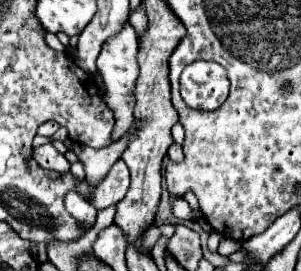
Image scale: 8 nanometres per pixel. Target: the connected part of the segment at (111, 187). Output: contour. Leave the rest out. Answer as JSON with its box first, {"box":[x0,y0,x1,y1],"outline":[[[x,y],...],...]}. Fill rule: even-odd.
{"box":[78,160,130,210],"outline":[[[118,160],[112,170],[108,172],[108,176],[104,178],[104,182],[100,182],[100,186],[90,188],[86,182],[78,188],[78,192],[88,198],[92,194],[92,204],[96,210],[100,208],[108,208],[110,204],[116,204],[124,198],[124,194],[128,192],[128,182],[130,182],[130,170],[128,166]]]}

